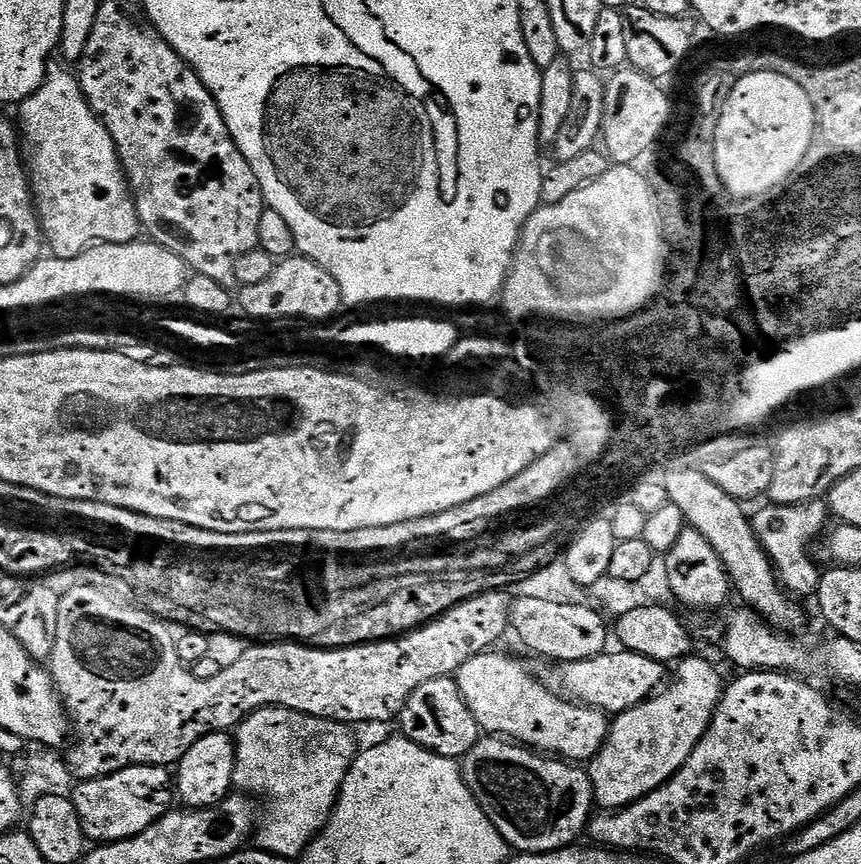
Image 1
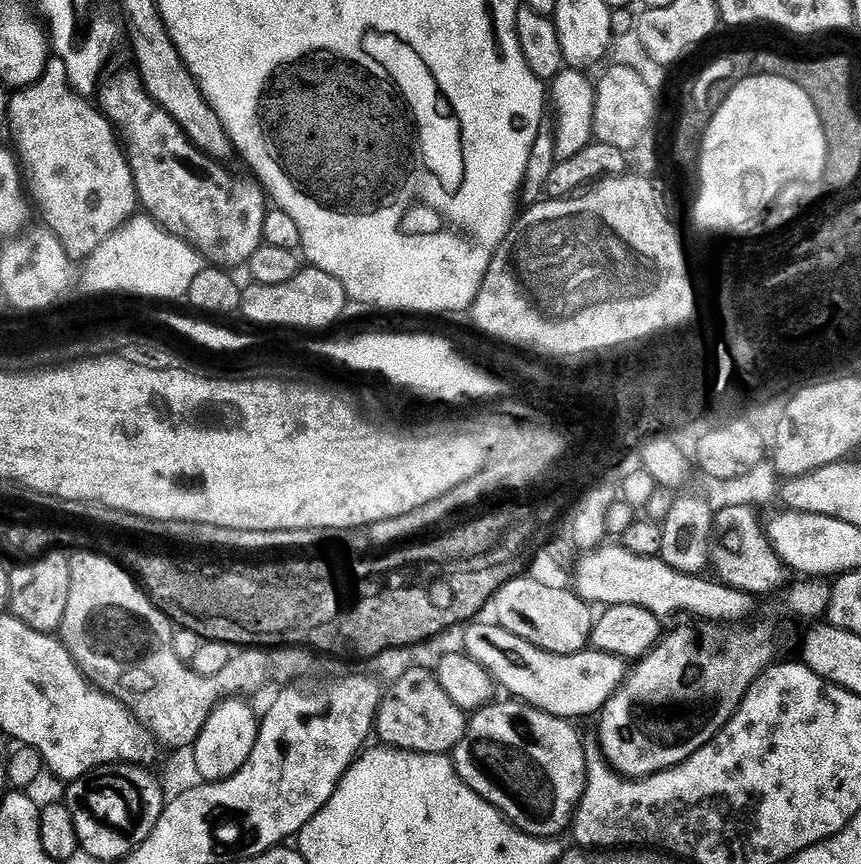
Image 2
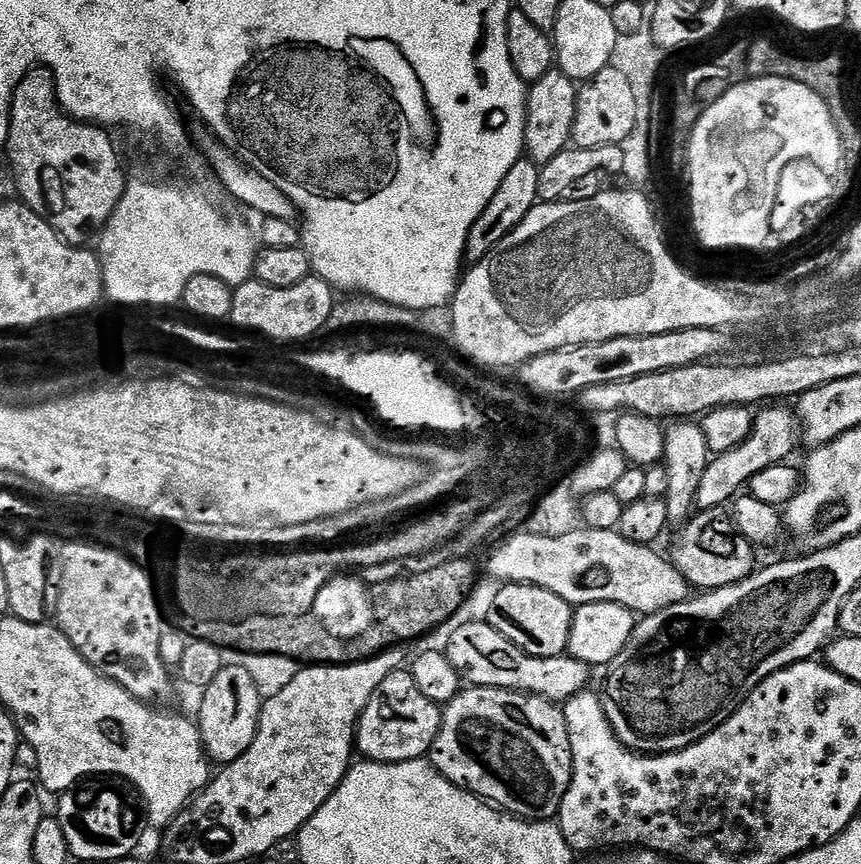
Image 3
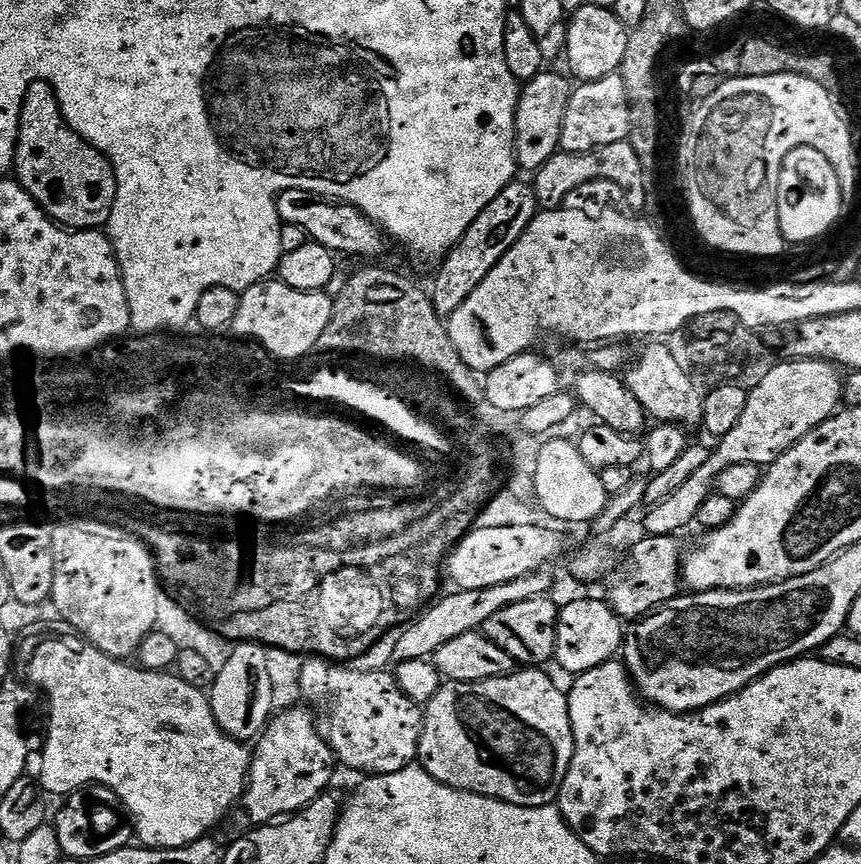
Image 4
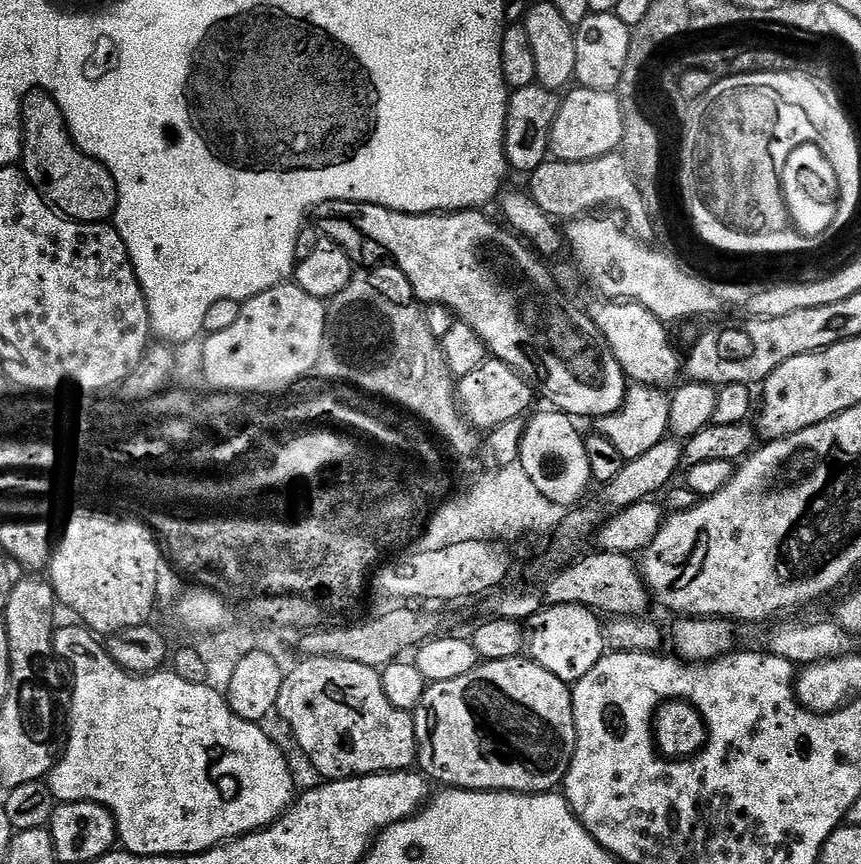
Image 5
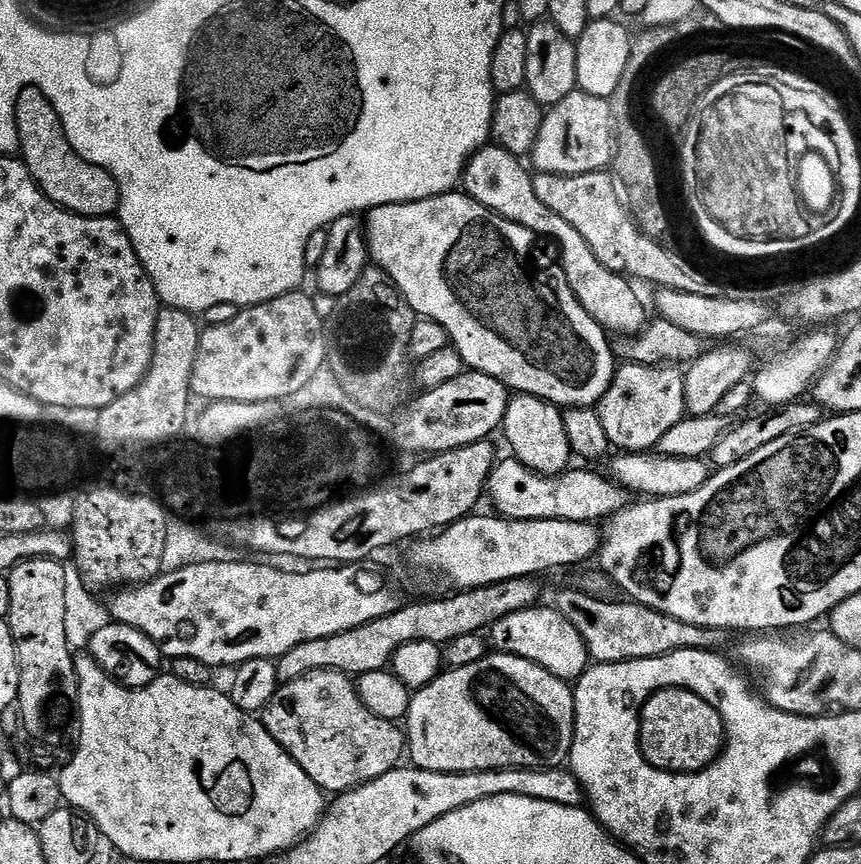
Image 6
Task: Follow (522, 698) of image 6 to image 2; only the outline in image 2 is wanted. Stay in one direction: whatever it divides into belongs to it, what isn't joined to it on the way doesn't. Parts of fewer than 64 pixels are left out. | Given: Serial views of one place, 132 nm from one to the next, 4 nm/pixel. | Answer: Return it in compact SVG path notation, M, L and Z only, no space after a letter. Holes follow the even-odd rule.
M512 698L505 701L505 704L493 702L471 713L468 732L462 742L452 749L450 759L456 765L462 782L466 782L474 794L494 805L519 832L541 838L563 837L563 832L565 835L572 827L576 808L586 790L588 763L584 753L585 741L580 741L573 721L551 716Z

